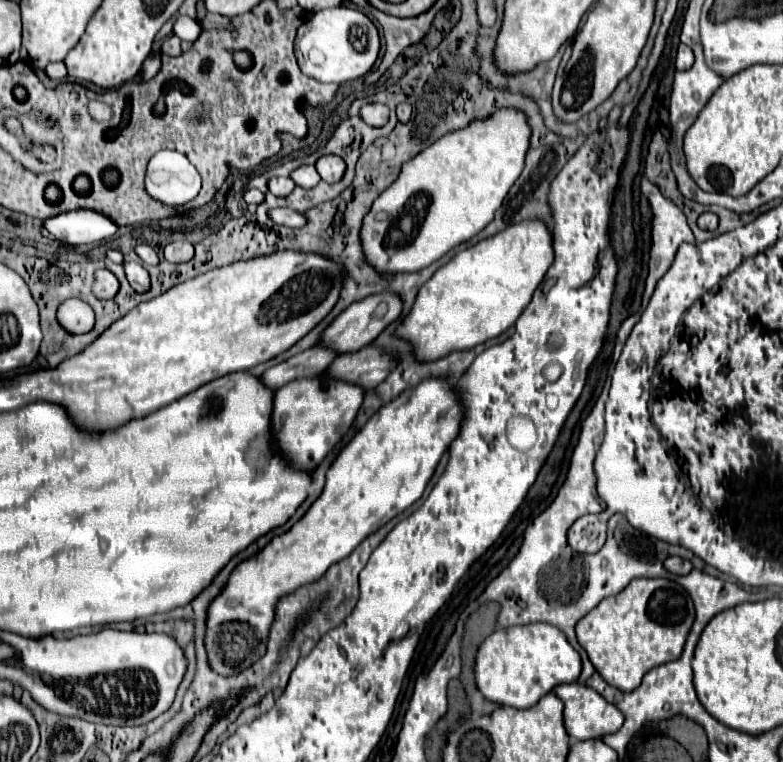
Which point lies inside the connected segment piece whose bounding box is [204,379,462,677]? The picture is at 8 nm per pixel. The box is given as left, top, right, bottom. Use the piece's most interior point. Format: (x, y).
(384, 469)

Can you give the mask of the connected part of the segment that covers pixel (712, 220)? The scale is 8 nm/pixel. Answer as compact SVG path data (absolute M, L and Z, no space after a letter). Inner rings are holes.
M702 213L700 217L698 217L698 227L700 229L706 229L706 231L716 231L716 227L718 227L718 217L714 215L714 213Z

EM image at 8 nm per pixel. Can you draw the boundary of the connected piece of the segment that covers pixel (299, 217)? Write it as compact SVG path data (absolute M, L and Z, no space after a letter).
M270 209L268 217L278 223L278 225L286 225L286 227L302 227L302 223L306 223L302 213L296 213L292 209Z

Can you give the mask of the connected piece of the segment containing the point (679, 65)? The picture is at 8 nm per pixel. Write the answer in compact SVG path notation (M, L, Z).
M680 45L680 47L678 47L678 55L676 55L676 69L678 69L678 71L684 71L684 69L688 69L692 63L694 63L694 55L692 55L690 47Z

